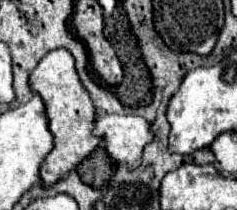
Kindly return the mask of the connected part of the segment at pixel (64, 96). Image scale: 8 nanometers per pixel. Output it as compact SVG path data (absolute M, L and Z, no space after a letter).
M65 49L49 51L35 71L29 77L29 87L35 91L45 105L45 115L49 121L49 131L53 135L53 149L45 157L45 169L47 175L41 175L43 187L55 185L67 171L71 171L75 165L79 165L99 143L101 139L93 135L93 123L95 123L95 109L91 103L89 93L83 89L75 67L73 57Z

